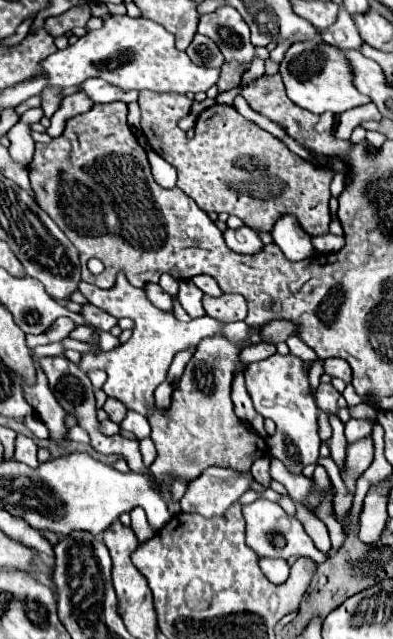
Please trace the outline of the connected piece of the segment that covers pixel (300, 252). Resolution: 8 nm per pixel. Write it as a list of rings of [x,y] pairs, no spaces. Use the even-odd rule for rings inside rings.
[[[284,214],[272,226],[272,240],[288,260],[306,260],[314,254],[310,236],[300,228],[296,216]]]

